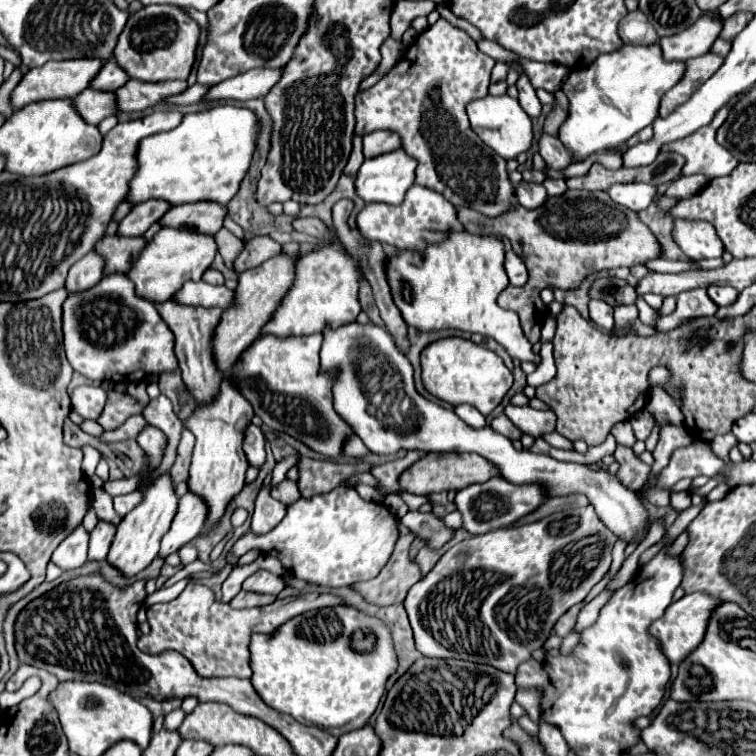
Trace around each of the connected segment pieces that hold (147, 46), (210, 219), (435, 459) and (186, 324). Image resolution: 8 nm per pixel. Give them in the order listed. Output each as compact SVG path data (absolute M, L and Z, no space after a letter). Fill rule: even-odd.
M148 5L130 15L124 33L114 49L114 61L130 79L160 83L170 79L188 79L194 65L200 27L194 19L174 5Z
M198 201L196 205L174 205L158 221L162 227L196 229L198 233L214 235L222 227L226 207L212 205L210 201Z
M428 453L412 467L408 467L400 475L402 491L416 493L416 495L430 495L440 491L460 491L472 483L484 483L492 477L498 477L500 471L494 463L484 459L482 455L466 455L466 453Z
M173 296L164 305L156 305L156 309L176 337L174 353L176 353L176 359L178 359L186 387L192 391L196 403L210 401L218 393L218 387L220 387L220 381L222 381L222 373L214 365L212 345L210 345L212 329L220 321L220 315L214 314L208 308L180 305L175 302Z

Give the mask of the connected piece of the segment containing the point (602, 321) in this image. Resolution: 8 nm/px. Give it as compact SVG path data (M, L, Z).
M590 301L588 303L590 319L604 331L612 331L614 319L612 319L612 307L604 305L604 301Z

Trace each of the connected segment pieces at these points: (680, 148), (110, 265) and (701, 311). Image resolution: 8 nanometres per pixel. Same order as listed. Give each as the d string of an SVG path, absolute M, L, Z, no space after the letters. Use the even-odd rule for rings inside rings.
M748 91L736 95L732 101L728 101L728 105L724 105L706 127L700 127L696 133L664 147L664 149L672 149L676 153L682 153L686 157L686 165L682 169L682 175L700 173L708 179L716 179L716 177L724 177L724 175L732 173L732 169L738 165L738 161L722 145L718 145L714 137L716 137L718 127L726 121L730 109L740 99L744 99L746 93Z
M104 237L94 245L94 253L104 257L104 275L126 273L128 265L136 261L136 253L146 245L142 237Z
M706 289L684 291L676 299L678 299L678 303L676 303L674 313L658 319L658 323L656 323L658 331L672 331L686 321L692 321L692 319L698 319L698 317L710 317L710 315L716 313L716 305L708 297Z

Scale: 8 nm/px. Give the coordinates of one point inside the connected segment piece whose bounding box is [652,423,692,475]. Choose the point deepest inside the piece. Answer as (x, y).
(671, 436)

